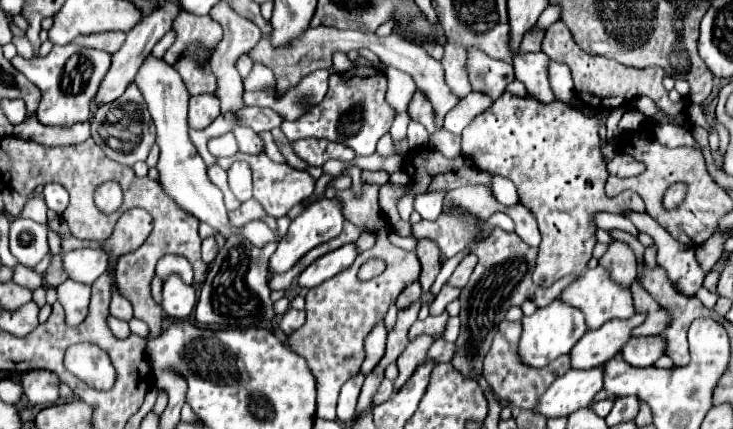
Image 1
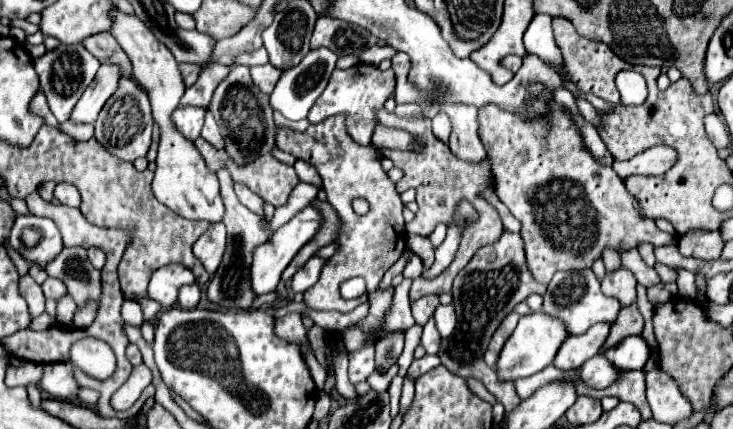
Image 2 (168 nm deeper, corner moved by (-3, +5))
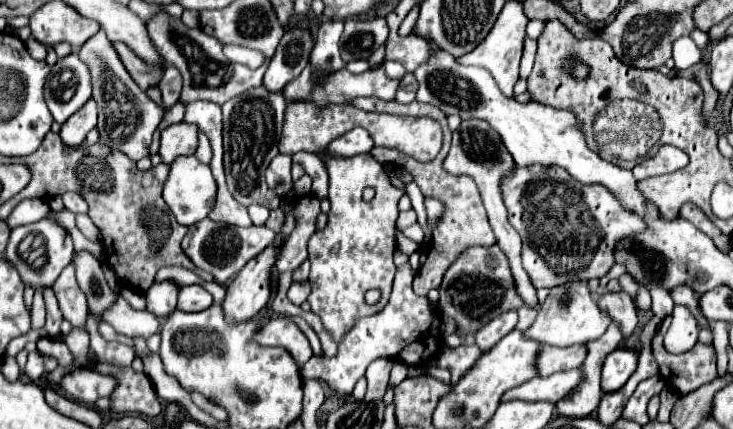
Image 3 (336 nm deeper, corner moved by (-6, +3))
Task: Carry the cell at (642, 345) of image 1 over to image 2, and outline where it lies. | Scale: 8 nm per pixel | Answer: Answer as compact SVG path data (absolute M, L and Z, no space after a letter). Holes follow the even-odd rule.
M628 336L620 344L608 348L604 356L622 370L642 370L650 358L650 346L642 336Z

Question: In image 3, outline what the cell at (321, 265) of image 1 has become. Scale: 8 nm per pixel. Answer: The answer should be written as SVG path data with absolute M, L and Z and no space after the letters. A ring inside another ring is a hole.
M301 282L301 284L291 284L291 288L289 288L289 292L287 292L287 298L289 298L293 304L301 306L301 304L307 300L309 292L311 292L311 286L309 286L307 282Z

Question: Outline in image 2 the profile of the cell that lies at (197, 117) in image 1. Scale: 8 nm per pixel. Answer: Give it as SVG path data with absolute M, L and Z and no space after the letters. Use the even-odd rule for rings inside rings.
M180 106L174 110L174 124L188 140L196 140L204 126L206 108L202 106Z

